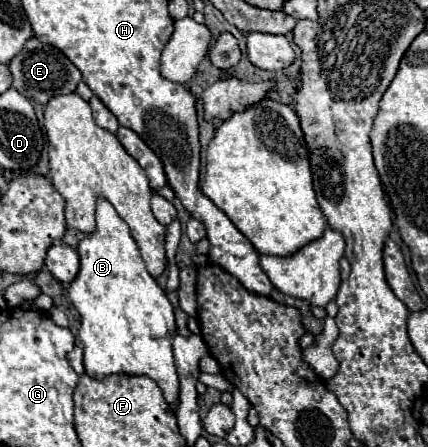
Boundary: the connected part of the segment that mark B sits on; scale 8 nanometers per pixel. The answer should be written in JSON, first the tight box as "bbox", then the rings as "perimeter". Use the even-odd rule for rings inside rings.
{"bbox":[69,199,179,409],"perimeter":[[[105,199],[97,203],[97,231],[79,247],[81,269],[69,287],[69,299],[81,315],[77,337],[83,343],[83,365],[91,379],[107,375],[147,375],[153,379],[171,409],[179,403],[179,377],[171,339],[177,331],[175,315],[165,291],[147,273],[127,223]]]}

